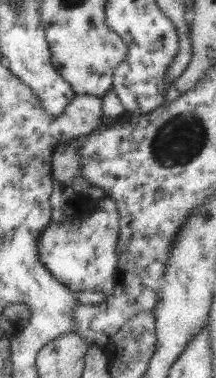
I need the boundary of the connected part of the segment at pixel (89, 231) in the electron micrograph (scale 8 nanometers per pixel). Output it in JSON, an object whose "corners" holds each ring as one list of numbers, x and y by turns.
{"corners":[[104,196,94,205,94,211,70,218,61,224,51,223,38,235,38,260,71,291,106,293,110,296,117,285,118,234,120,216,112,198]]}

